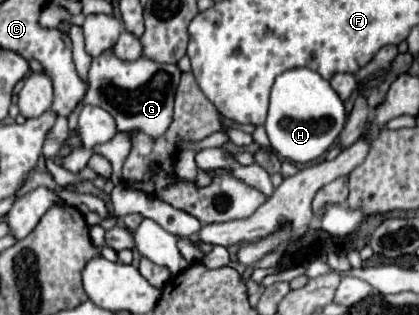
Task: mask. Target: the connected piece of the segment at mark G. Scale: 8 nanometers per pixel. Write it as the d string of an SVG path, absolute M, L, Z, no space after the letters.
M106 50L92 60L88 70L88 92L84 104L94 104L104 108L116 122L116 128L140 128L152 138L162 136L172 122L174 94L180 82L180 70L174 64L158 64L148 58L138 58L134 62L122 62Z

